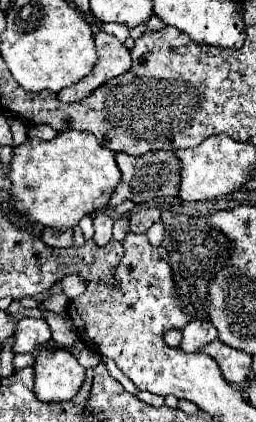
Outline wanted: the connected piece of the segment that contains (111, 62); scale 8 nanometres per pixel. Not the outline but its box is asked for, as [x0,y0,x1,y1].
[58,32,130,104]

